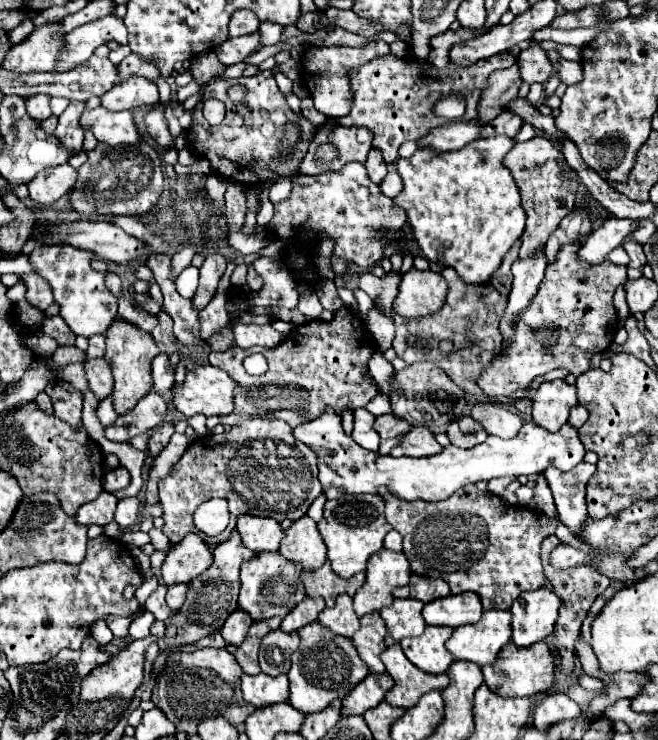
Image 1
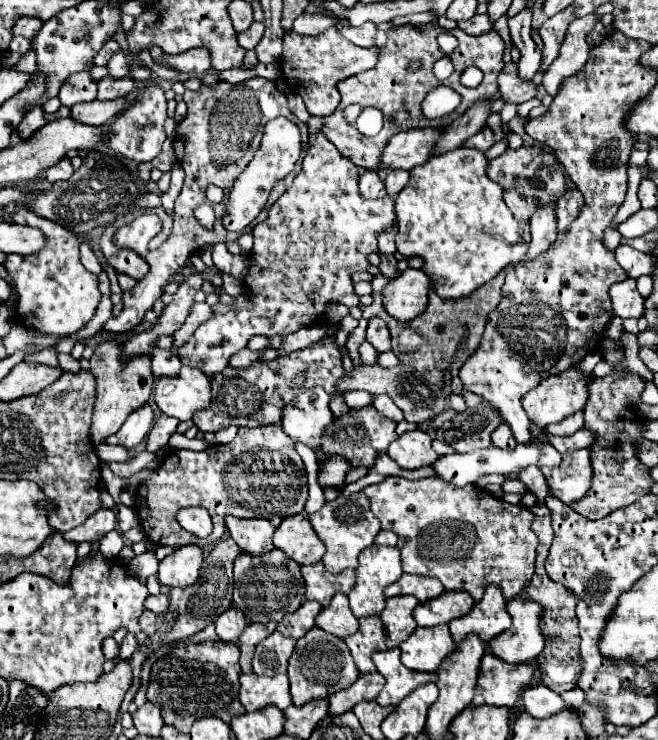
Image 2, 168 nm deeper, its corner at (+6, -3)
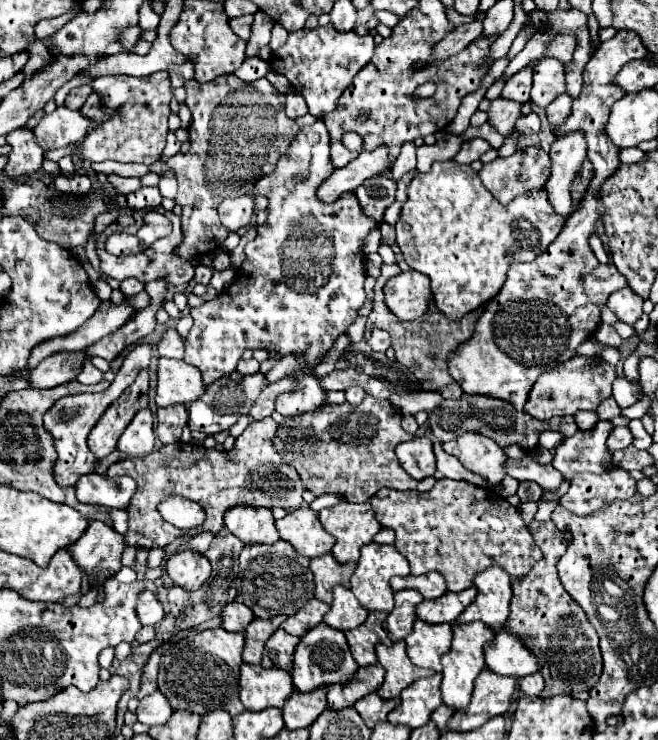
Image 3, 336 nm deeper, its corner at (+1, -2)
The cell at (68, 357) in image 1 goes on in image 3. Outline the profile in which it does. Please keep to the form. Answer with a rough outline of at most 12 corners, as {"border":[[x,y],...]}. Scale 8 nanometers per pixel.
{"border":[[85,362],[77,376],[81,384],[97,384],[103,380],[91,362]]}

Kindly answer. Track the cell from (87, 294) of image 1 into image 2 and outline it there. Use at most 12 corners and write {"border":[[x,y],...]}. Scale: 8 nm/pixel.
{"border":[[28,209],[14,223],[48,243],[8,255],[20,293],[14,321],[56,337],[78,333],[102,297],[78,237]]}

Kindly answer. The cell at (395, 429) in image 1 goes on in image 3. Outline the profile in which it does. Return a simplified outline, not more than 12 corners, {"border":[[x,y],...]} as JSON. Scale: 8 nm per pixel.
{"border":[[389,400],[285,418],[275,450],[309,492],[429,491]]}

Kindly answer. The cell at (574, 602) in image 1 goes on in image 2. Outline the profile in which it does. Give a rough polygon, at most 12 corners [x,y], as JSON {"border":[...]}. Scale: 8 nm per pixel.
{"border":[[550,517],[532,523],[540,539],[526,597],[544,607],[544,685],[574,689],[580,675],[576,595],[544,569]]}

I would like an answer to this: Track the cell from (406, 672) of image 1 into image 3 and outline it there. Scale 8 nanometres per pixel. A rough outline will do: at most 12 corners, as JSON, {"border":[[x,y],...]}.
{"border":[[403,640],[377,644],[379,664],[387,672],[377,688],[395,698],[417,678],[435,674],[413,666]]}

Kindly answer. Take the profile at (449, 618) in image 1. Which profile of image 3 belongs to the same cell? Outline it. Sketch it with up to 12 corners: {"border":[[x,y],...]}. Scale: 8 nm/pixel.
{"border":[[473,586],[417,606],[419,620],[453,624],[475,600]]}

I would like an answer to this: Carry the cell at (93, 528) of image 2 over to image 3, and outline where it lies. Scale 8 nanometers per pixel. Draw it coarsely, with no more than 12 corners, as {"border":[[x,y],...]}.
{"border":[[93,520],[73,546],[75,564],[103,598],[121,570],[123,536]]}

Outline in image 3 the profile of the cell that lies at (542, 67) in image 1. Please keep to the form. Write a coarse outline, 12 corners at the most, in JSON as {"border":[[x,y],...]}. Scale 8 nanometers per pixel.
{"border":[[497,98],[487,122],[505,138],[513,132],[521,104]]}

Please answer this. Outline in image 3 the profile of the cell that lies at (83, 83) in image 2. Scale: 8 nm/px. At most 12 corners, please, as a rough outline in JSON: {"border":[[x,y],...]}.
{"border":[[89,84],[73,88],[65,106],[69,110],[79,110],[87,96],[93,92]]}

